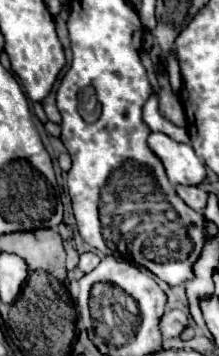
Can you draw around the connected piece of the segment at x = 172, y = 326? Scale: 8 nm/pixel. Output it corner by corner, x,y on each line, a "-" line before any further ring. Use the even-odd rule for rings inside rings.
168,310
160,320
160,330
164,338
180,336
186,326
188,326
188,314
184,314
182,310

